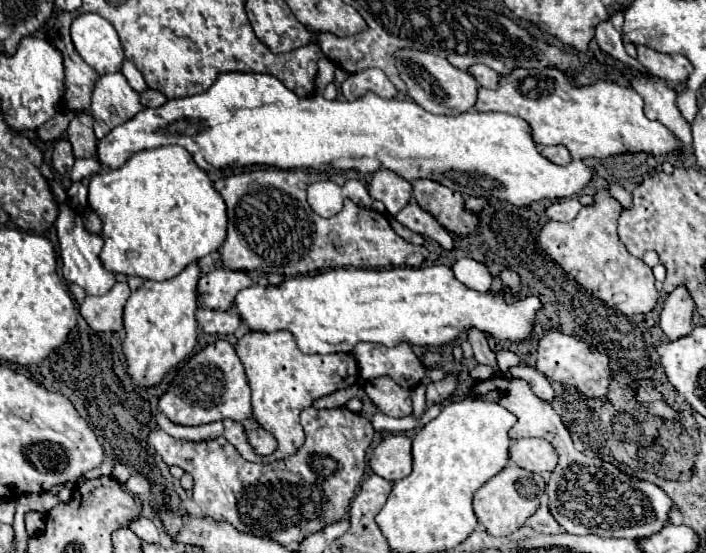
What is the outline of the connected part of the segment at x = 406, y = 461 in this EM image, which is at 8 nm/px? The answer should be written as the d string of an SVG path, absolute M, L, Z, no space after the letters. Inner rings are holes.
M391 434L381 440L369 458L371 470L389 480L397 482L411 474L411 440L405 434Z

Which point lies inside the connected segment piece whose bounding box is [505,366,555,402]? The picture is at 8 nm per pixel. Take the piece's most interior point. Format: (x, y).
(539, 384)

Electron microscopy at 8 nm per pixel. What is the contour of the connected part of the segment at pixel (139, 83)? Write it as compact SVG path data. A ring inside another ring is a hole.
M129 60L123 62L123 70L121 70L121 72L125 74L129 86L131 86L135 92L145 92L145 90L147 90L147 84L145 84L141 72L139 72L139 70L129 62Z

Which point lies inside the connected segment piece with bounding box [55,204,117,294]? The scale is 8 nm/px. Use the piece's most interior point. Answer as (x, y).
(79, 250)

